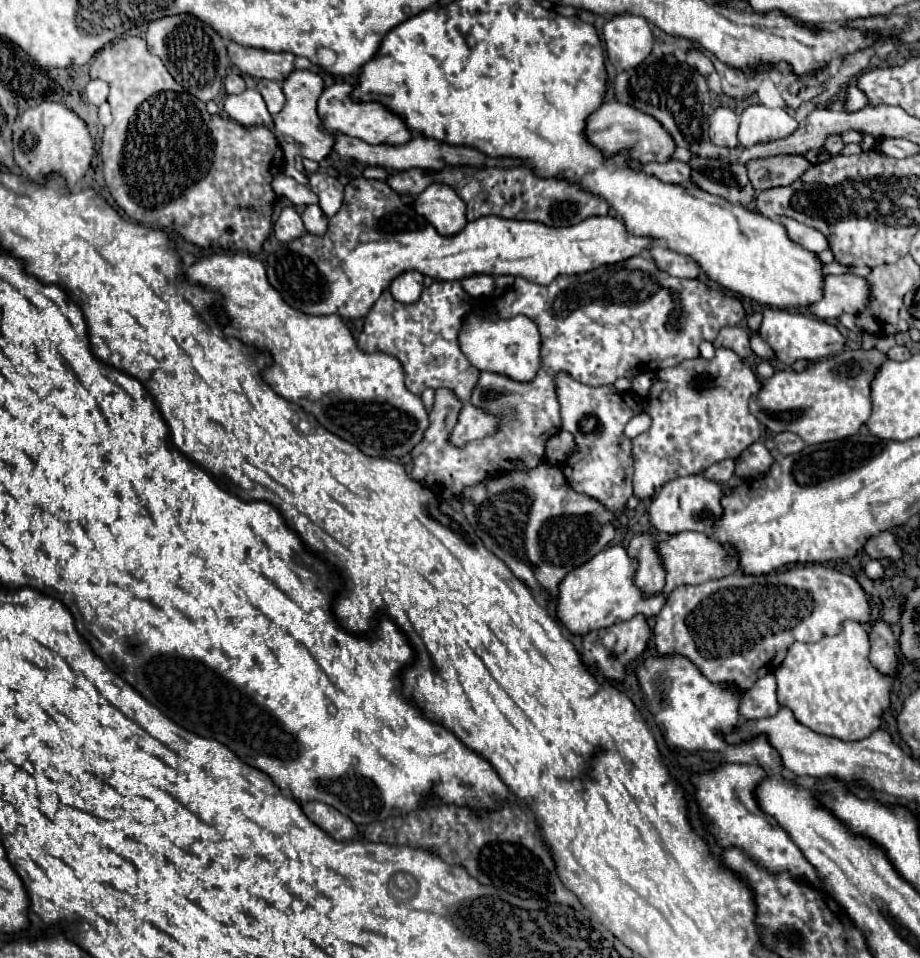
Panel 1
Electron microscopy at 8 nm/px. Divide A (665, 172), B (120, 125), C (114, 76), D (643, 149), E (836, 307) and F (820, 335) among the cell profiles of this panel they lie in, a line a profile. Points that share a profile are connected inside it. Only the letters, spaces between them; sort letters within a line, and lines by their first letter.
A
B C
D
E
F

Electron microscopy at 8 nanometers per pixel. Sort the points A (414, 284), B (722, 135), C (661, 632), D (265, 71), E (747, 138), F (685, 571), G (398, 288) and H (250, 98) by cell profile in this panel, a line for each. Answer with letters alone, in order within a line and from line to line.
A G
B
C
D
E
F
H

